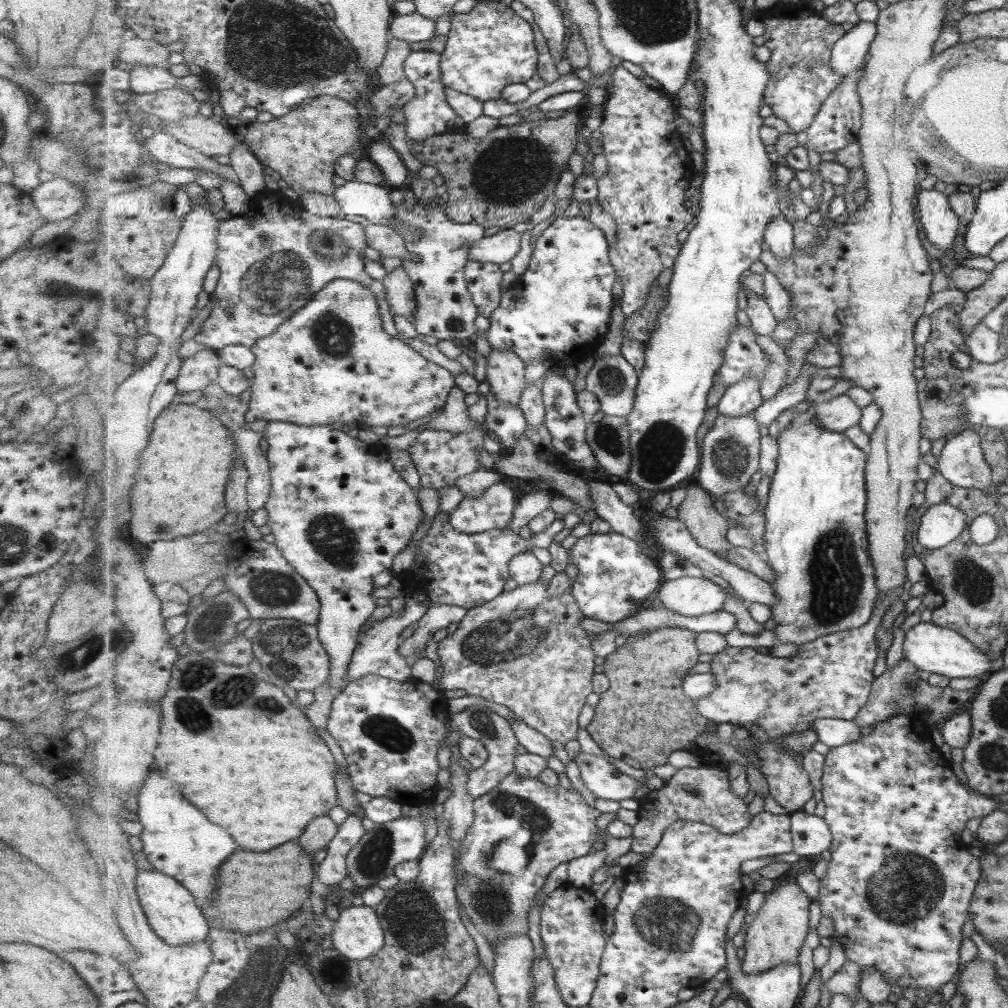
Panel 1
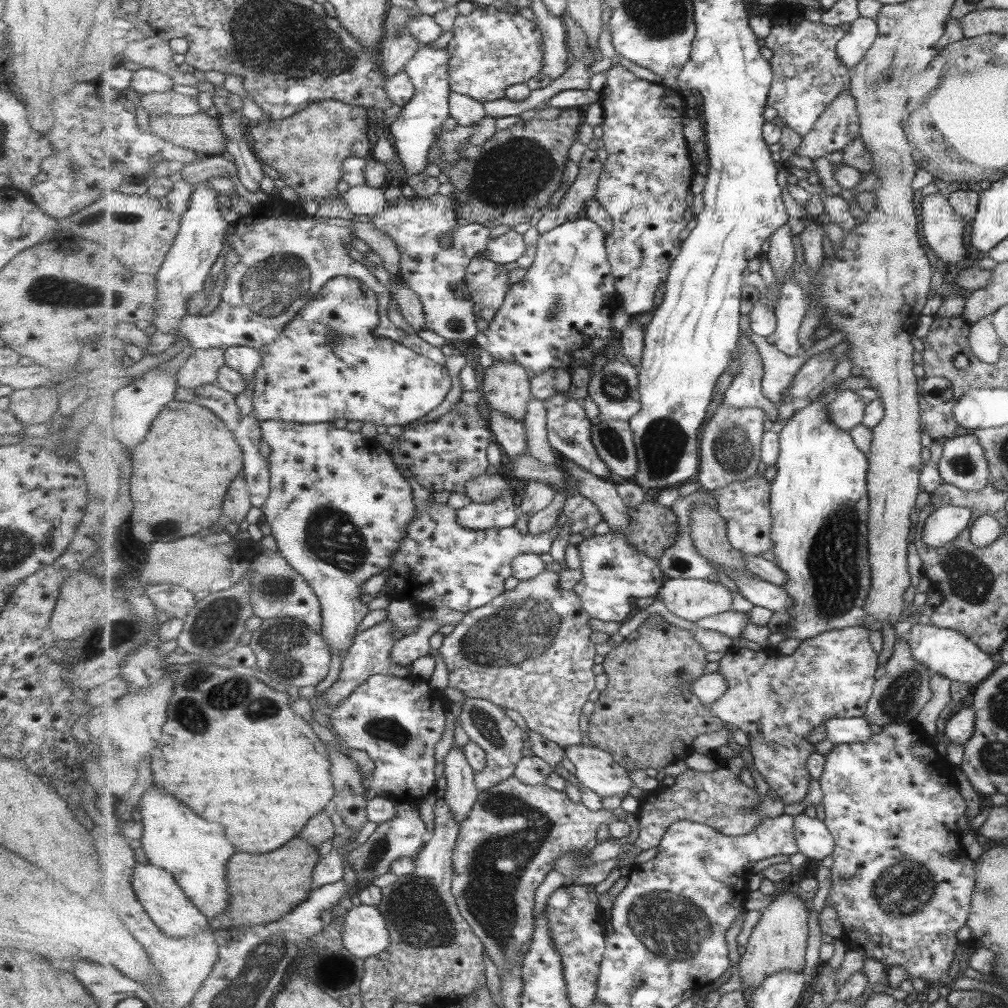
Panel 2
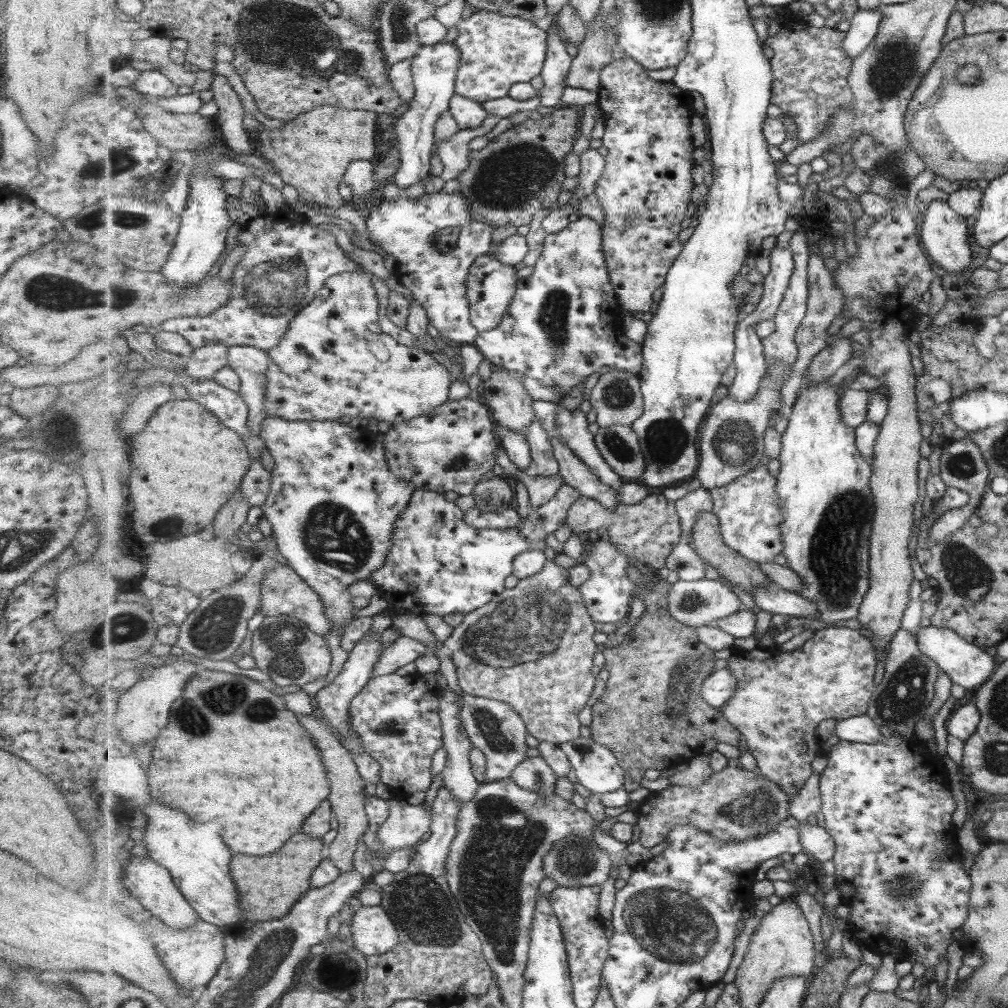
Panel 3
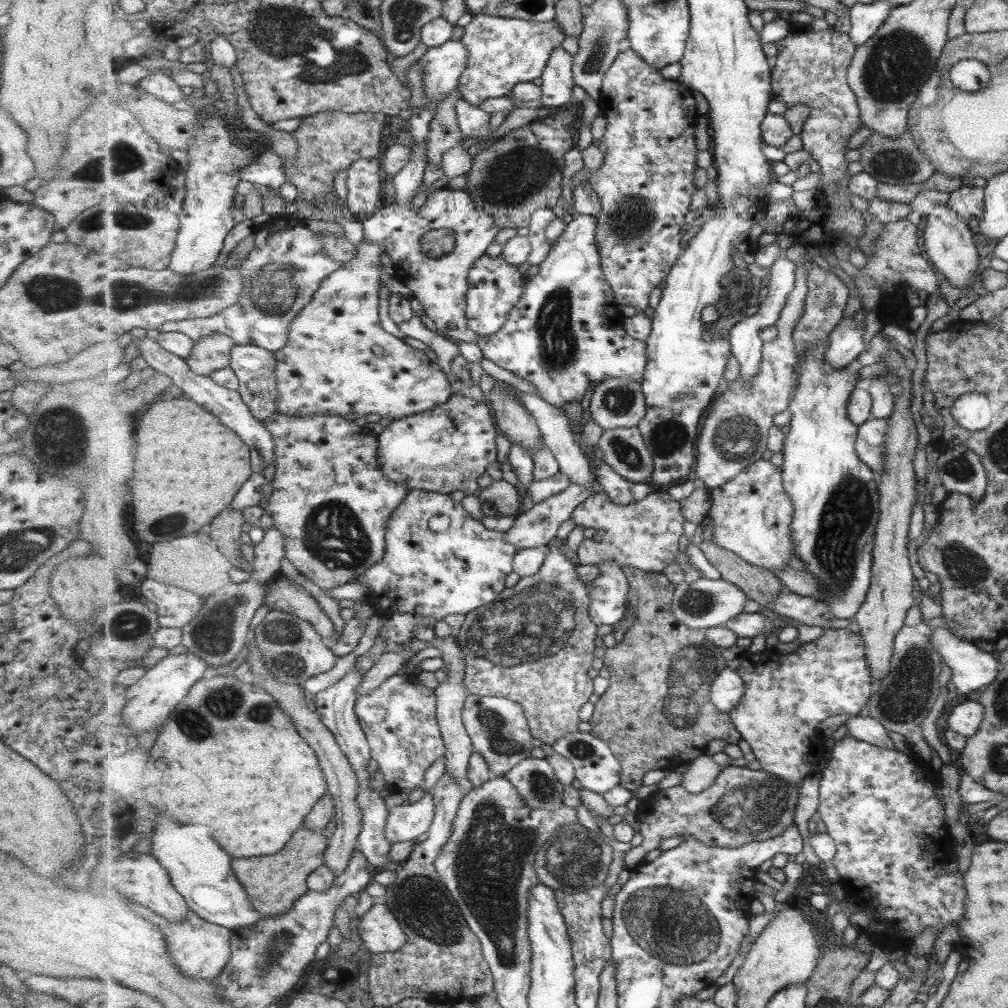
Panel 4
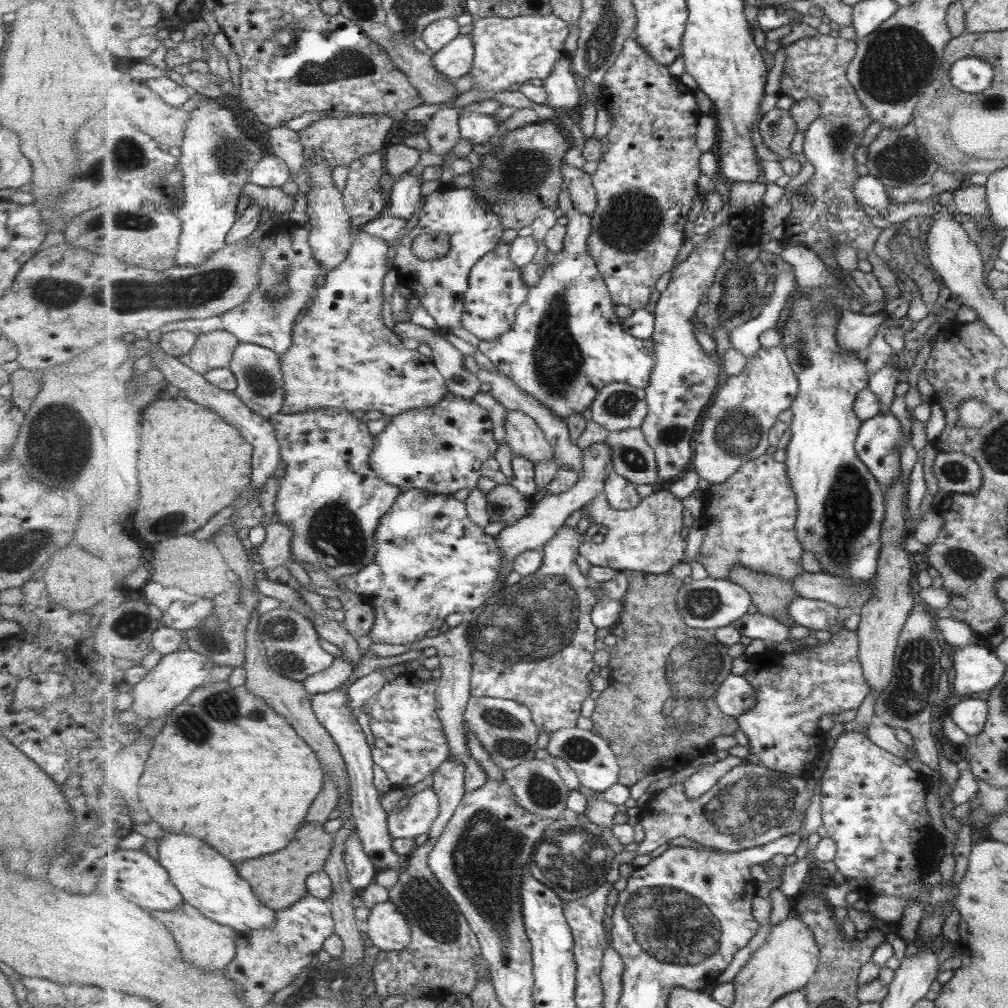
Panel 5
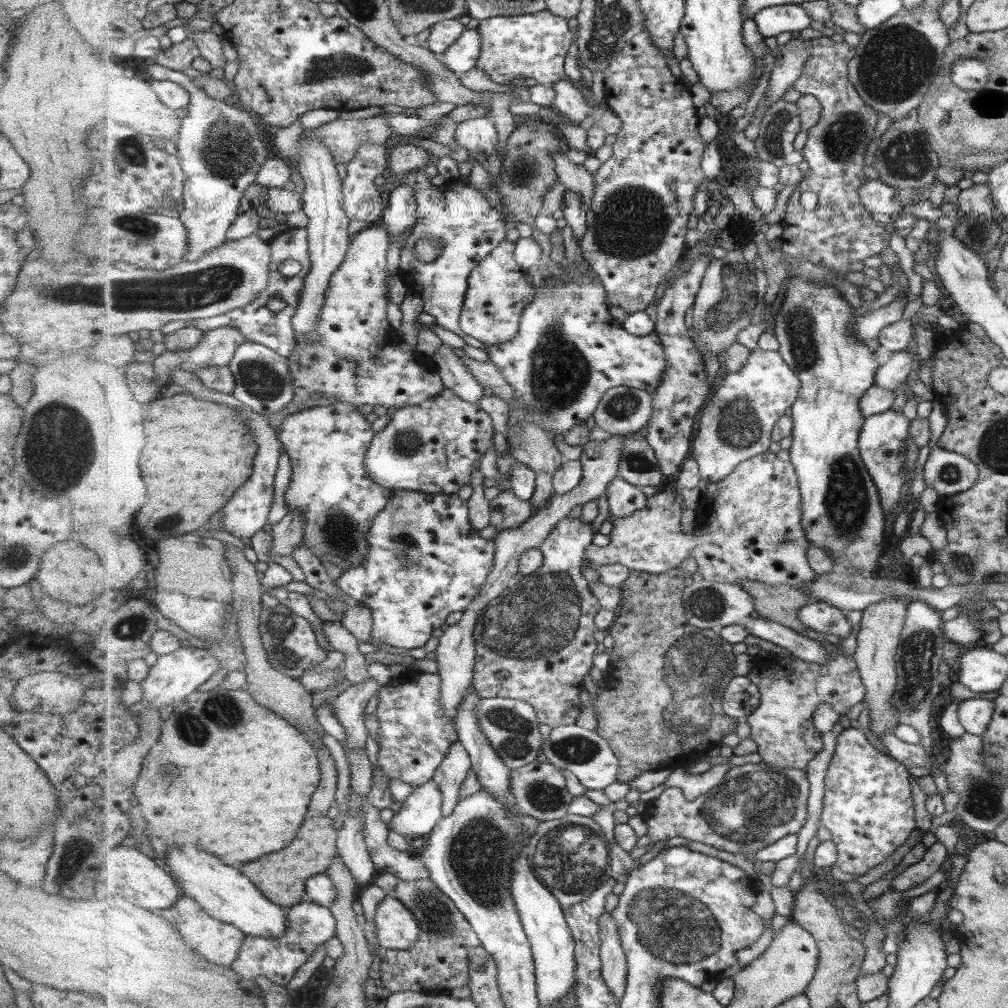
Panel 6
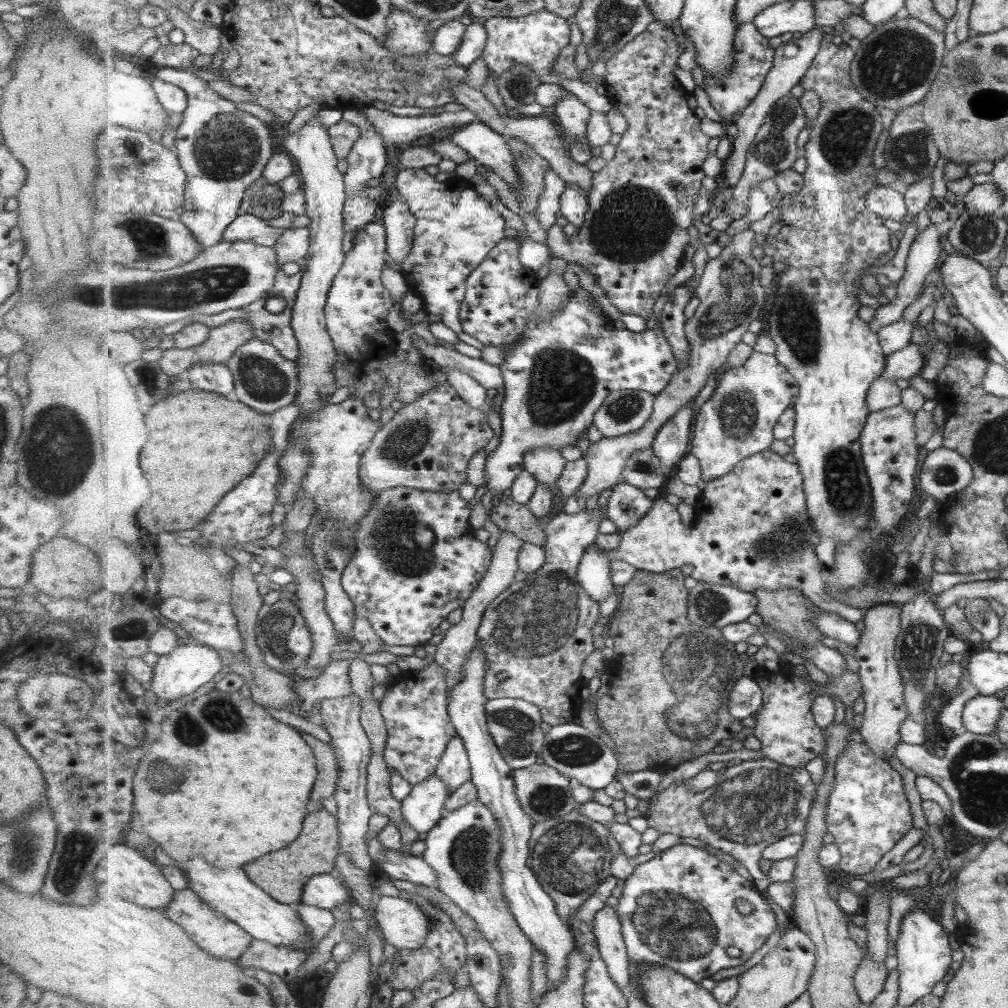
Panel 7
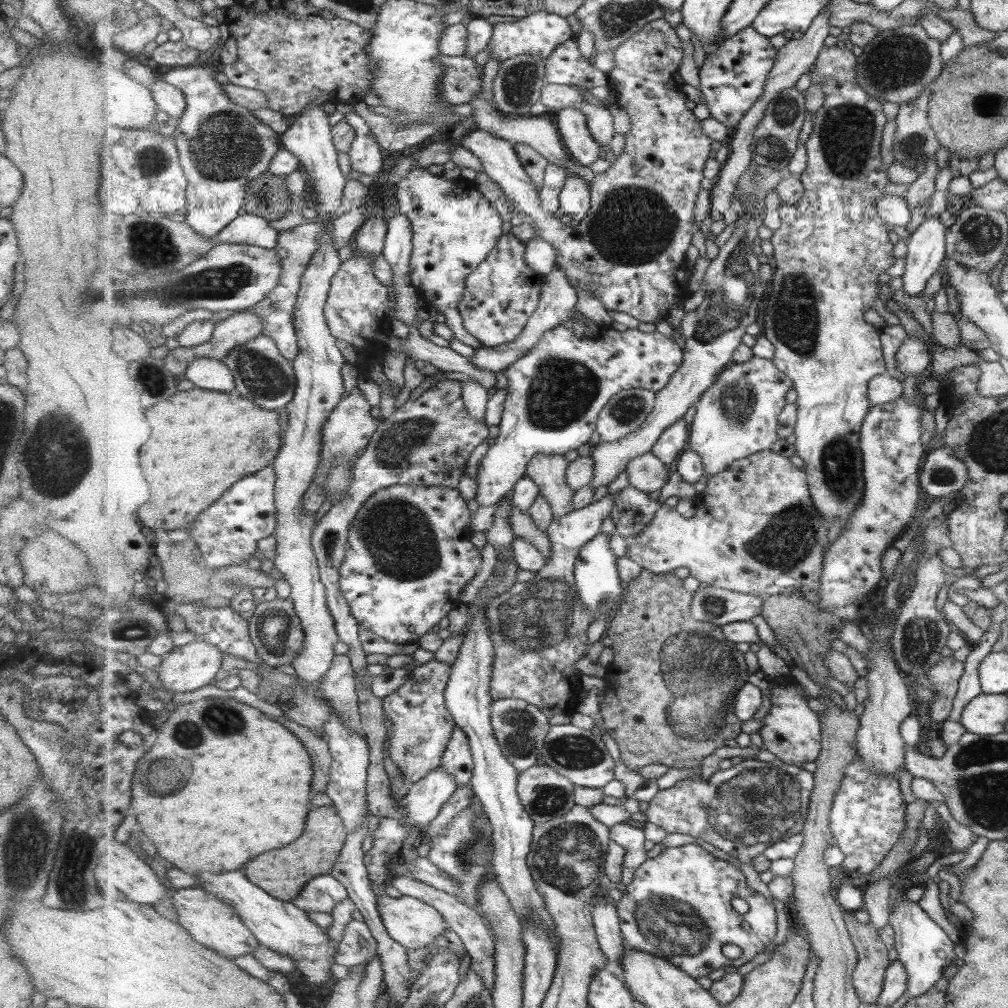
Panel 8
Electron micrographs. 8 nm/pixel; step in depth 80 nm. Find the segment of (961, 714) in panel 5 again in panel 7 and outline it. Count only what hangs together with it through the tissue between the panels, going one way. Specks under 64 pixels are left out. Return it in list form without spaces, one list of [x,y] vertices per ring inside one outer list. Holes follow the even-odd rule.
[[[976,695],[962,710],[962,723],[966,731],[980,735],[993,734],[1002,712],[1003,701],[995,696]]]

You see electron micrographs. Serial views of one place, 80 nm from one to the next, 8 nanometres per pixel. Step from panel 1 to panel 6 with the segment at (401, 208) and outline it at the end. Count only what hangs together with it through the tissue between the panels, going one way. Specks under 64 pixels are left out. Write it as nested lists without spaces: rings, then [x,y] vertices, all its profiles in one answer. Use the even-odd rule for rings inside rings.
[[[422,170],[409,172],[401,184],[412,186],[417,201],[418,223],[408,237],[405,249],[401,252],[397,275],[405,286],[423,300],[423,310],[435,317],[435,323],[456,332],[465,339],[467,345],[482,349],[486,344],[469,336],[460,324],[469,280],[474,268],[491,254],[505,240],[509,228],[505,215],[497,212],[489,200],[478,189],[459,180],[446,181],[434,186],[431,178]],[[428,238],[442,242],[443,248],[439,258],[433,262],[423,262],[417,258],[415,247],[419,240]]]

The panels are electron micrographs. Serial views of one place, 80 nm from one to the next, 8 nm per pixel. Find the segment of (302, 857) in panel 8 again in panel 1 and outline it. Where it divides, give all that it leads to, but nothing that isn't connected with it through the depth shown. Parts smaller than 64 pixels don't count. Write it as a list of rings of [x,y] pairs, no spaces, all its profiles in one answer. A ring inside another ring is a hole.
[[[287,842],[271,852],[235,852],[227,864],[221,868],[221,890],[219,898],[215,900],[213,906],[202,906],[203,912],[207,917],[212,929],[225,929],[237,931],[241,934],[251,934],[263,929],[280,925],[289,919],[289,916],[297,914],[308,905],[311,896],[311,884],[316,877],[315,866],[313,866],[313,854],[305,852],[301,844],[297,842]]]

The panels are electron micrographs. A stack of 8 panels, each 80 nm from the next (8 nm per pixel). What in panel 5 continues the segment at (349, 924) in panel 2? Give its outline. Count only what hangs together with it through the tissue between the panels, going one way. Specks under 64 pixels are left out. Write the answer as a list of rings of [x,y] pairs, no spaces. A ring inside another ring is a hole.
[[[391,901],[377,904],[370,910],[364,930],[375,946],[387,952],[405,951],[415,941],[405,913]]]

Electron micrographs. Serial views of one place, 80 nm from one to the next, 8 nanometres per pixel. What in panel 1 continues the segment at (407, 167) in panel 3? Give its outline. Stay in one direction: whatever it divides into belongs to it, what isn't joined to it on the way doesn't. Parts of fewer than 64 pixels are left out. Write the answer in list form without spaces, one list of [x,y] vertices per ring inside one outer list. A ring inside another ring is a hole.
[[[429,50],[413,51],[405,61],[406,77],[416,86],[416,97],[402,108],[410,147],[423,149],[429,138],[447,133],[451,121],[457,120],[458,125],[463,126],[455,109],[449,104],[441,63],[442,53]]]

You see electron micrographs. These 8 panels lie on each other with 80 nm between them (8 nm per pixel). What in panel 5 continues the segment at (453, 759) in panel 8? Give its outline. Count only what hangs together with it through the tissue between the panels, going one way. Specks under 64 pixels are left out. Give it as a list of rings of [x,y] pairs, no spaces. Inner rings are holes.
[[[451,759],[446,761],[434,772],[432,787],[440,798],[440,815],[433,823],[427,842],[413,851],[410,865],[399,874],[397,883],[390,888],[390,901],[405,913],[415,941],[405,951],[381,950],[377,964],[372,966],[375,992],[383,1000],[390,996],[422,996],[426,1001],[443,1001],[449,994],[456,992],[470,995],[482,977],[482,968],[478,967],[477,961],[482,954],[478,933],[429,865],[429,856],[437,839],[441,838],[447,823],[467,794],[465,762]]]

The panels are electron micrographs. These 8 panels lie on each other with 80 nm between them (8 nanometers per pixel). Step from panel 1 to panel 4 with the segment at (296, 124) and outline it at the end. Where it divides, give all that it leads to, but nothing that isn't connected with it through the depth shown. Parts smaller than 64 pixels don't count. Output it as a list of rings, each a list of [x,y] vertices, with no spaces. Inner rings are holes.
[[[333,110],[304,117],[299,130],[291,133],[299,144],[297,159],[283,159],[287,182],[292,183],[297,188],[298,197],[310,205],[318,201],[323,206],[329,204],[333,210],[344,208],[348,211],[350,206],[336,195],[333,178],[340,170],[348,171],[359,160],[382,157],[381,144],[387,121],[392,118],[383,113],[349,114]]]

